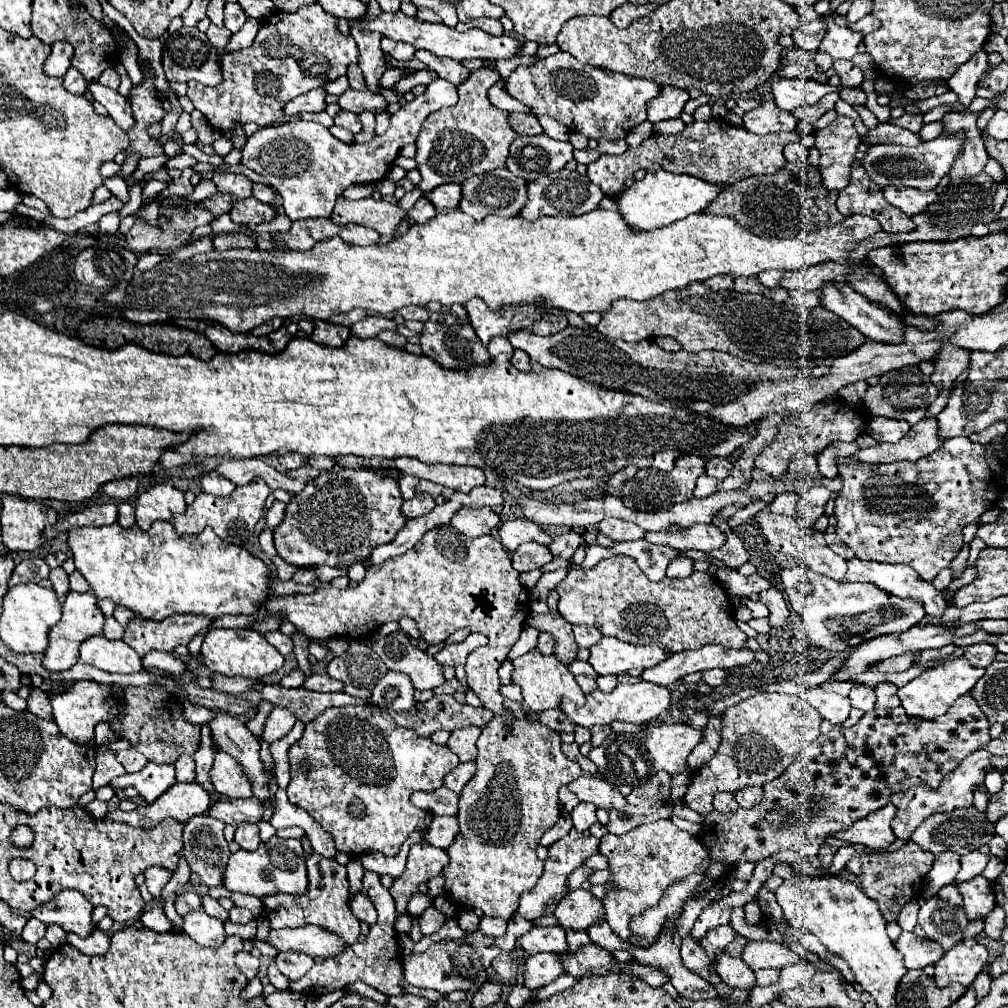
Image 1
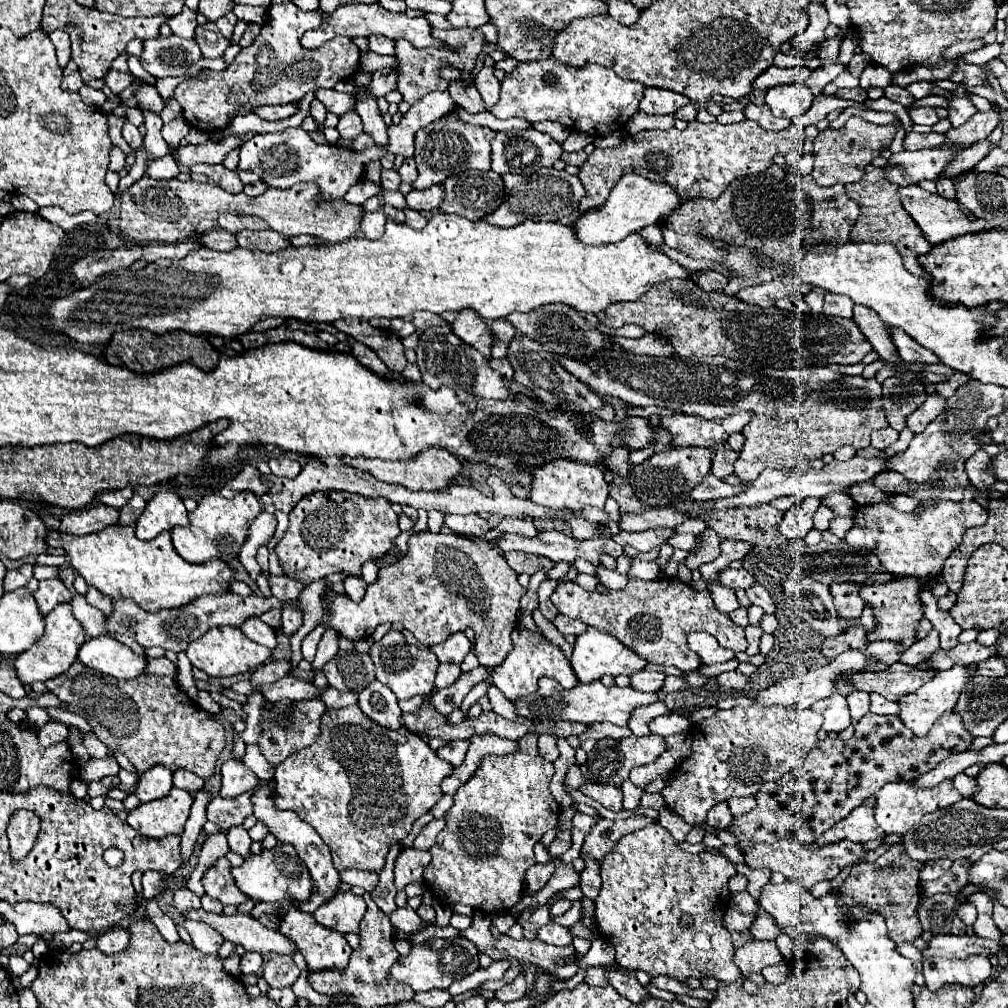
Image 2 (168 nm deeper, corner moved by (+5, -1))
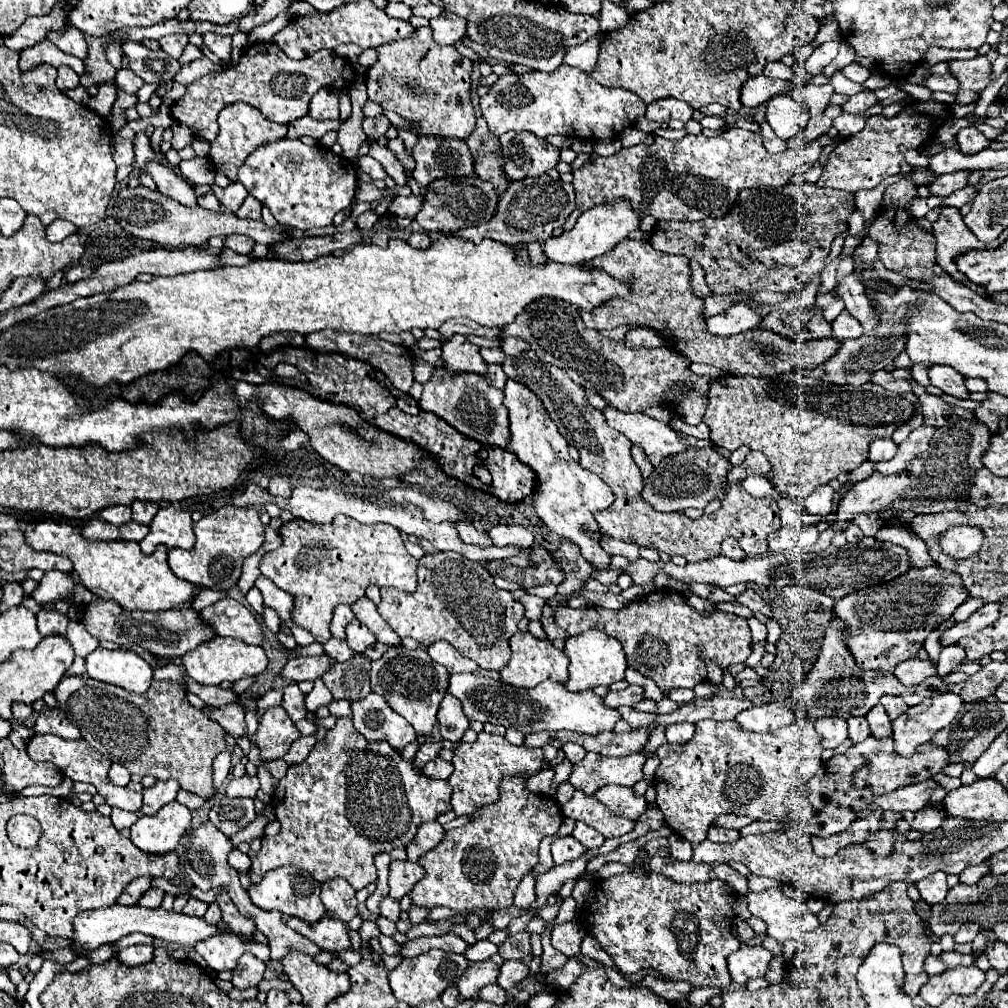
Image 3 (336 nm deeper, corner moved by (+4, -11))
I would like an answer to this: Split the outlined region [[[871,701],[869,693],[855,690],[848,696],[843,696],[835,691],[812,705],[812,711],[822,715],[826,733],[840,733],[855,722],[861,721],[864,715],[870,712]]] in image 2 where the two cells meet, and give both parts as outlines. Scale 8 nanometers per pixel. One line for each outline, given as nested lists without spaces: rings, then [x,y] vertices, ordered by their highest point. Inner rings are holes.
[[[855,690],[846,696],[849,711],[851,711],[851,719],[853,723],[861,721],[864,715],[870,712],[871,701],[869,693],[865,691]]]
[[[838,691],[833,692],[830,697],[814,703],[812,711],[822,715],[823,725],[821,729],[824,729],[826,733],[838,734],[851,724],[854,724],[846,696],[841,695]]]

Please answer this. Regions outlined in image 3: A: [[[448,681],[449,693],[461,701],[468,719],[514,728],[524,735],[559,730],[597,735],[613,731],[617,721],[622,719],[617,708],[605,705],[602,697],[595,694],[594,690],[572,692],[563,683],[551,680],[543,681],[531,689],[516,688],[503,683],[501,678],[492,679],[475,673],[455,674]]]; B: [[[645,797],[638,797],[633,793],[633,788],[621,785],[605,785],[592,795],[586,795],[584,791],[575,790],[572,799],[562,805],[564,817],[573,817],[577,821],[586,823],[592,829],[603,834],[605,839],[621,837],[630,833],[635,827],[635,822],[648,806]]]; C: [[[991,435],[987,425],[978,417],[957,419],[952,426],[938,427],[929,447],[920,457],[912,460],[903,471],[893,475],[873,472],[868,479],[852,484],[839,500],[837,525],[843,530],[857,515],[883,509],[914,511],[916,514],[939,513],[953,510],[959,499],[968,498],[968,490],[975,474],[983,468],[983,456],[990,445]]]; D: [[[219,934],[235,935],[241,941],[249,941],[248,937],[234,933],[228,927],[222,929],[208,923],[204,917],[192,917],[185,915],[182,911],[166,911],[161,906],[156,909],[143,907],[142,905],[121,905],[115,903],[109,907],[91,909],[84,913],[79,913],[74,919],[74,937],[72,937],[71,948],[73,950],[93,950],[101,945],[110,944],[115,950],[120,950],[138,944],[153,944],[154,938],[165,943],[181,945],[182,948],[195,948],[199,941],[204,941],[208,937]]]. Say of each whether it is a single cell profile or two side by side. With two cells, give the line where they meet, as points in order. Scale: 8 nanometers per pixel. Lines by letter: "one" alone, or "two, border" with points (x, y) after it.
A: one
B: two, border (594, 796), (616, 816), (635, 820)
C: one
D: two, border (154, 937), (136, 931), (129, 932), (109, 943)

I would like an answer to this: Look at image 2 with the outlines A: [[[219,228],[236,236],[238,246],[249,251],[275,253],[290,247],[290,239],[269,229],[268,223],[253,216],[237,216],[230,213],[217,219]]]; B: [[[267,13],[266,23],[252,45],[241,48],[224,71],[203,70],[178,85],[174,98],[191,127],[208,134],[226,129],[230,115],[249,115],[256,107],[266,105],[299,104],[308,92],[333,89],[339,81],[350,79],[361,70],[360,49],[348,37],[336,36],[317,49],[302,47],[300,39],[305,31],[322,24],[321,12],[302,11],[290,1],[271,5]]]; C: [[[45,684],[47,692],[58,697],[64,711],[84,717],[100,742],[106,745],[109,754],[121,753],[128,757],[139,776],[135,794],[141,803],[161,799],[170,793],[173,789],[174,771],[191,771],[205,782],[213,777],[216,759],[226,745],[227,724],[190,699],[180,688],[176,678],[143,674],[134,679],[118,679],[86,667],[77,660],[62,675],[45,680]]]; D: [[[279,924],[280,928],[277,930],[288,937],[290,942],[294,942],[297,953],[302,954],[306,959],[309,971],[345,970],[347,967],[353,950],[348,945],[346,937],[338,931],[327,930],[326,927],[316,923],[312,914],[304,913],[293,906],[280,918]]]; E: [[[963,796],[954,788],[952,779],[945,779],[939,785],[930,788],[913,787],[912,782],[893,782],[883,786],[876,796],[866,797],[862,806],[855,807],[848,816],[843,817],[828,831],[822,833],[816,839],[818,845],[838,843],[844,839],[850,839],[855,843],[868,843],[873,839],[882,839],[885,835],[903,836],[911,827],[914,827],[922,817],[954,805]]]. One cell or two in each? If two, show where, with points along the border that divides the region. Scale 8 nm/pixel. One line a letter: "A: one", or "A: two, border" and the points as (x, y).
A: two, border (268, 229), (245, 229), (239, 231), (236, 235)
B: one
C: two, border (173, 771), (161, 764), (154, 764), (138, 775)
D: one
E: two, border (875, 796), (873, 817), (885, 834)

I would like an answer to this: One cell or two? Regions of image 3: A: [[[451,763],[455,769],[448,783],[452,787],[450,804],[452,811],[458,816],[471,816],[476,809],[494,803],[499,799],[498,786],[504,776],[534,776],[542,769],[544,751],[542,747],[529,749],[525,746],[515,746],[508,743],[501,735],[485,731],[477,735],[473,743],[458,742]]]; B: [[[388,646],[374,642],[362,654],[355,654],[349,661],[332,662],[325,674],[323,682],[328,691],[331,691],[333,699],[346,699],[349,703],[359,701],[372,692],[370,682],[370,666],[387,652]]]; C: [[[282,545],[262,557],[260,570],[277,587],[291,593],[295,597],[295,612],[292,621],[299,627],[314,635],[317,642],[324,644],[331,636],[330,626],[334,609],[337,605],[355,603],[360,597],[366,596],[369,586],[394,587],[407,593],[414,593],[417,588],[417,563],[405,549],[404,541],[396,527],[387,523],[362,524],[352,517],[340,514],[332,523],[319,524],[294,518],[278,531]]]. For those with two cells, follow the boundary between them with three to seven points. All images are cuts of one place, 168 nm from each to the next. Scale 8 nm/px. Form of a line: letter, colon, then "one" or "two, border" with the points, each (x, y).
A: one
B: one
C: one

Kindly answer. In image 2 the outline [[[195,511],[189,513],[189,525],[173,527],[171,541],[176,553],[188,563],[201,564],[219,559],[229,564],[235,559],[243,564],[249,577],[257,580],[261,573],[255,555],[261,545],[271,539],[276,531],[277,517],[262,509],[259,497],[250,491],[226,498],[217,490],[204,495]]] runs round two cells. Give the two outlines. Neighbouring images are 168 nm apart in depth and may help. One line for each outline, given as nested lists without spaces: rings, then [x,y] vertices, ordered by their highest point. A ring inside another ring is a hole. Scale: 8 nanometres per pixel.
[[[213,490],[204,495],[197,506],[195,511],[189,513],[189,525],[173,527],[171,530],[171,541],[176,553],[184,561],[193,564],[207,563],[213,559],[229,564],[239,559],[242,545],[247,541],[248,527],[263,511],[259,497],[250,491],[244,491],[235,497],[226,498]]]
[[[263,510],[248,527],[247,541],[242,545],[239,561],[253,580],[257,580],[261,573],[261,567],[255,558],[256,552],[261,545],[266,544],[273,537],[276,524],[277,517],[275,517],[275,514],[271,515],[271,513]]]

